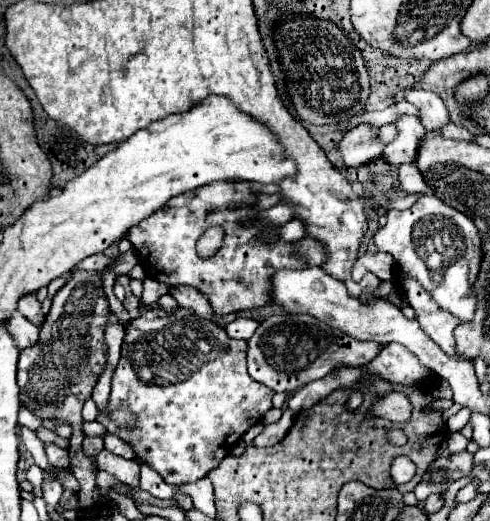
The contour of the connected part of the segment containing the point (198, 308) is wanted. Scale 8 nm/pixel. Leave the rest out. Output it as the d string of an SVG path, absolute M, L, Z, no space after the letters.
M177 286L177 288L169 288L169 294L177 300L179 306L191 308L197 316L201 316L201 318L209 318L211 316L211 306L209 306L207 298L203 294L199 294L195 288Z

